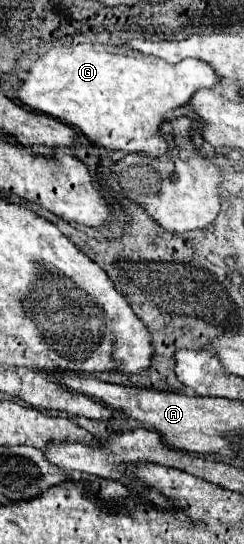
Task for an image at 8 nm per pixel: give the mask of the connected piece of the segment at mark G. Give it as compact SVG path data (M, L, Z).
M76 44L52 48L34 62L28 80L16 90L16 98L36 112L78 128L98 146L164 156L170 150L170 138L160 134L166 112L186 106L196 90L218 84L220 78L208 62L188 58L178 64L168 64L162 58L140 54L132 48Z

